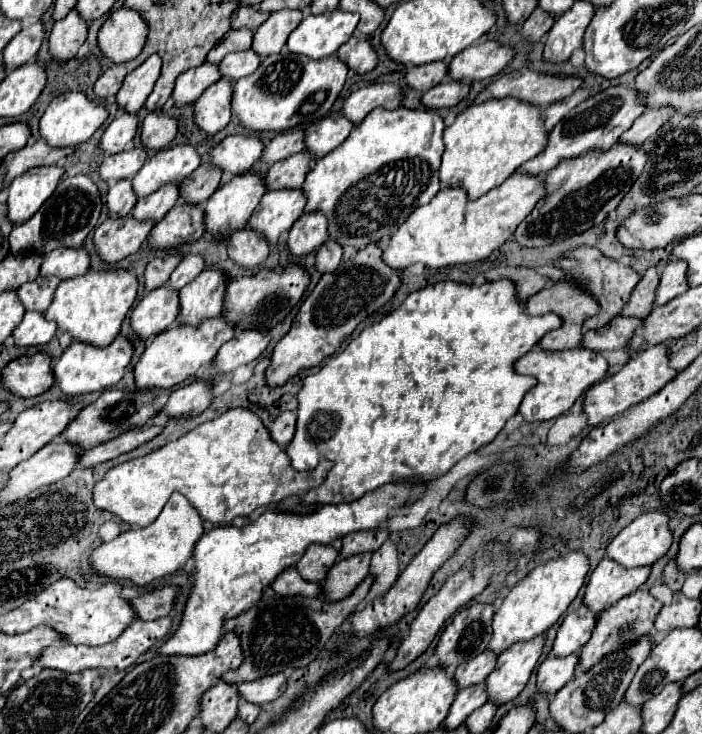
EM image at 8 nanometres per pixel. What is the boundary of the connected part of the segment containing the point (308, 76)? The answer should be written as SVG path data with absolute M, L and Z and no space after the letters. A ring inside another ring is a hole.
M278 53L264 57L260 67L234 83L232 113L248 131L288 131L298 125L314 125L328 115L332 103L344 87L348 67L338 57L310 59L296 53Z

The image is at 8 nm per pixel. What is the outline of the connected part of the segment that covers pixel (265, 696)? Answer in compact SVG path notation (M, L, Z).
M274 673L268 677L260 677L256 681L242 683L238 689L240 689L242 699L256 703L256 705L264 705L264 703L278 699L284 693L286 677L284 677L284 673Z

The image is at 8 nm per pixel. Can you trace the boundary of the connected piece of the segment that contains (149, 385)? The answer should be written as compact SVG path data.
M222 317L202 321L198 327L186 327L186 325L174 325L172 329L166 329L164 333L156 335L154 341L144 349L140 361L134 367L134 381L140 391L146 389L170 389L176 383L182 383L184 379L192 377L202 365L210 363L212 357L216 357L218 349L228 343L234 337L234 327L226 323Z

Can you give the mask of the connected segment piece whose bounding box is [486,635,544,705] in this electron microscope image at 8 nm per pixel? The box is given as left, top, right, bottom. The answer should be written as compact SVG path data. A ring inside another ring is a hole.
M534 637L526 643L516 643L498 655L494 671L486 677L488 701L494 705L504 705L518 697L518 693L528 683L534 665L542 653L544 637Z

